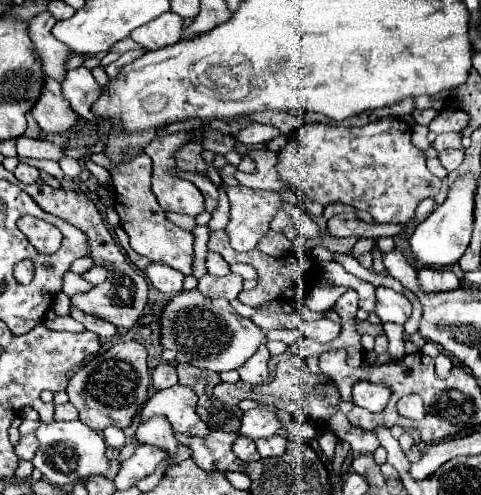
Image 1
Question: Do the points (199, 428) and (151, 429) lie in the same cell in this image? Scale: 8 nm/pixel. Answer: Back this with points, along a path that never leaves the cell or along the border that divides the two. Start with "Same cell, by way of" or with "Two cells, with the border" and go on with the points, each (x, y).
Two cells, with the border (141, 422), (149, 420), (152, 416), (164, 415), (170, 421), (171, 427), (174, 429), (174, 432), (176, 434)

